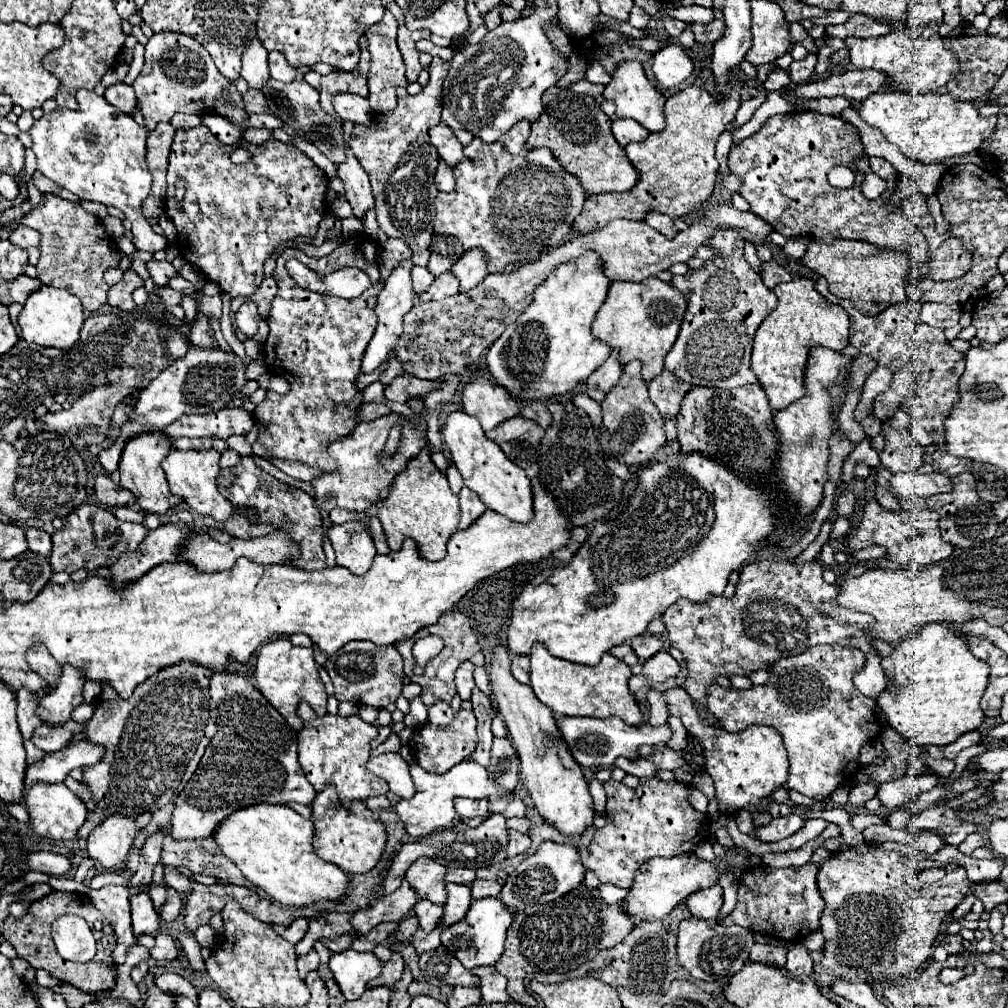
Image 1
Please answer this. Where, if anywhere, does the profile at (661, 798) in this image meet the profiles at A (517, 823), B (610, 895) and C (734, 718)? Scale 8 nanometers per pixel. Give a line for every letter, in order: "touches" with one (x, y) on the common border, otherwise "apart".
A: apart
B: touches (615, 885)
C: apart

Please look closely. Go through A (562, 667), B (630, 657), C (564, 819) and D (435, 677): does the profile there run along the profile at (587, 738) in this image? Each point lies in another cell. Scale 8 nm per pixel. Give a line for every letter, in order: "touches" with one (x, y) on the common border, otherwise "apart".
A: touches (602, 718)
B: apart
C: touches (566, 744)
D: apart

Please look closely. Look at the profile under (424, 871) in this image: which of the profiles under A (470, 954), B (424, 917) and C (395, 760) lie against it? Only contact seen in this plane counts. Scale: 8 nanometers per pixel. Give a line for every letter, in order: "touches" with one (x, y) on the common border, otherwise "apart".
A: apart
B: touches (430, 901)
C: apart

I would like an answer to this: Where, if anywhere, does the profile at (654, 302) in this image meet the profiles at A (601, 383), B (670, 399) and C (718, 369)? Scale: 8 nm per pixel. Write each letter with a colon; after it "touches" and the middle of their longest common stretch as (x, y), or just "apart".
A: touches (617, 356)
B: touches (655, 376)
C: touches (681, 321)

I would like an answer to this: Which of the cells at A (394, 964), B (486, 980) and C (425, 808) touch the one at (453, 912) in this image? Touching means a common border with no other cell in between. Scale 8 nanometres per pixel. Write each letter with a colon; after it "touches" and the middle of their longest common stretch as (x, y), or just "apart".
A: apart
B: apart
C: apart

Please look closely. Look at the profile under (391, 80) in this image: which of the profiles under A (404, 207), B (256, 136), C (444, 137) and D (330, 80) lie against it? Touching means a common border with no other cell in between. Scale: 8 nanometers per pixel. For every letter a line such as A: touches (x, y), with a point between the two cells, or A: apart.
A: touches (388, 110)
B: apart
C: apart
D: touches (367, 73)

